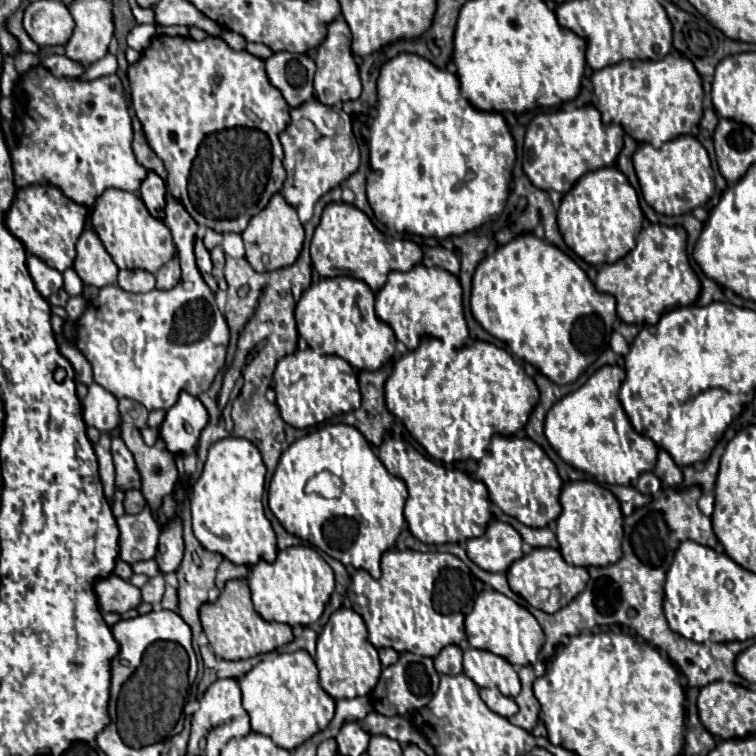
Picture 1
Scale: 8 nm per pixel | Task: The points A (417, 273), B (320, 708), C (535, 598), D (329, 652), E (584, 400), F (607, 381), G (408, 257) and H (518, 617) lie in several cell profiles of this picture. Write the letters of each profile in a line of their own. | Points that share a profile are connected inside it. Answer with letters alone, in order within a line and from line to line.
A
B
C
D
E F
G
H

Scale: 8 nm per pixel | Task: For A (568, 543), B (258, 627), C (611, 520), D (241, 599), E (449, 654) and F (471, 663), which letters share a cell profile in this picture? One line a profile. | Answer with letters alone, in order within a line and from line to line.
A C
B D
E
F

